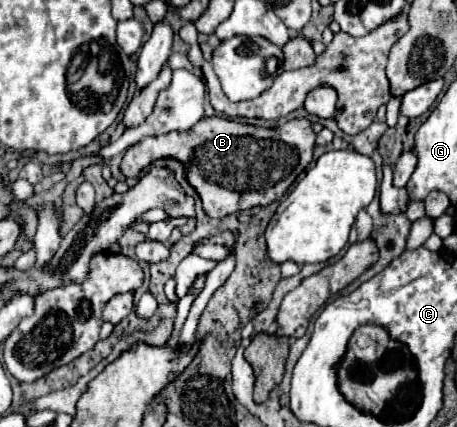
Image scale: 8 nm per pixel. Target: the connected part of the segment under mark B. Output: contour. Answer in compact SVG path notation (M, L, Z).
M213 116L199 120L191 130L185 132L143 138L123 156L121 172L127 178L133 178L153 160L177 158L187 168L185 176L199 192L203 210L211 218L223 218L253 206L267 206L281 198L313 160L313 146L315 132L307 118L293 118L277 128L257 128Z

